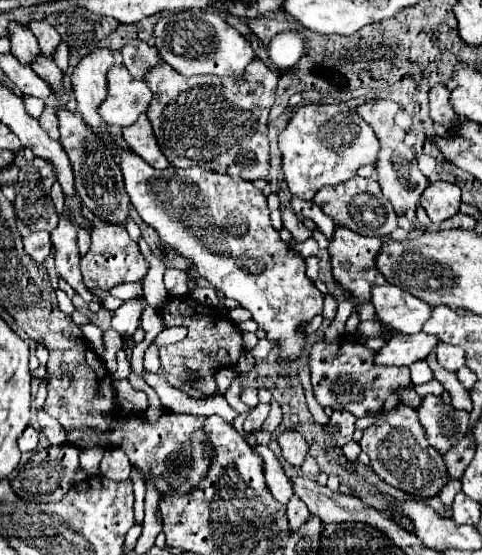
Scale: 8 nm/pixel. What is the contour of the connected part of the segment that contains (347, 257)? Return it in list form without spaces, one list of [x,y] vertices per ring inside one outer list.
[[[336,228],[336,232],[334,232],[334,238],[328,246],[328,252],[332,256],[332,274],[344,290],[350,290],[354,294],[356,302],[362,302],[362,304],[370,302],[370,286],[386,282],[384,276],[376,268],[376,256],[378,256],[380,248],[382,248],[380,238],[360,236],[346,228]]]

